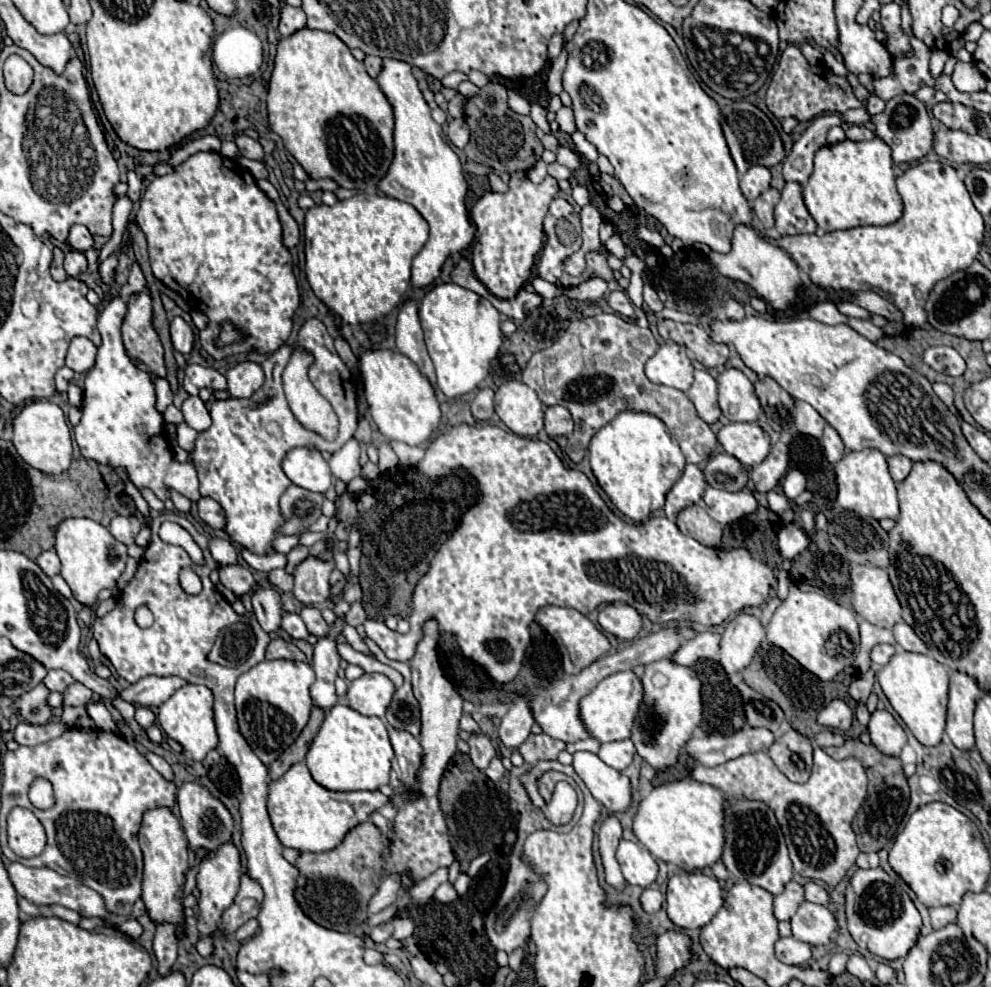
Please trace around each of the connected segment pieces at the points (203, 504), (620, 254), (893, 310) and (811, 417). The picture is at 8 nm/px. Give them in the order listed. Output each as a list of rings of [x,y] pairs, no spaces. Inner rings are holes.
[[[203,497],[197,501],[199,517],[213,529],[225,529],[225,513],[221,511],[221,505],[209,497]]]
[[[614,234],[606,242],[605,246],[608,251],[613,254],[613,256],[619,259],[625,259],[628,248],[623,243],[619,234]]]
[[[859,291],[859,293],[853,293],[853,295],[857,299],[857,305],[865,307],[867,311],[871,311],[875,315],[883,315],[889,321],[903,321],[901,311],[893,303],[889,303],[887,299],[879,297],[877,293],[873,293],[873,291]]]
[[[795,401],[795,425],[801,433],[819,439],[823,435],[825,419],[805,401]]]

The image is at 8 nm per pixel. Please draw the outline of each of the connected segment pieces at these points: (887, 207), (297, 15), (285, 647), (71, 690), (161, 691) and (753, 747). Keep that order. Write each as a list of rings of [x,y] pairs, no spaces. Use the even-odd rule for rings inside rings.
[[[881,139],[841,141],[825,145],[815,153],[815,169],[803,185],[805,205],[817,223],[817,229],[831,231],[859,225],[889,225],[903,213],[901,197],[895,189],[891,147]]]
[[[289,5],[283,7],[283,11],[281,11],[281,23],[279,23],[279,33],[283,37],[293,35],[295,31],[303,29],[305,25],[307,25],[307,15],[305,15],[303,9],[289,7]]]
[[[283,637],[271,639],[265,651],[265,659],[291,659],[291,661],[307,661],[305,655],[297,649],[295,643],[285,641]]]
[[[81,683],[69,685],[63,695],[65,695],[65,705],[83,705],[85,707],[93,699],[93,691]]]
[[[149,675],[145,679],[139,679],[131,687],[123,689],[121,697],[129,703],[137,703],[143,707],[159,707],[183,685],[185,685],[185,679],[181,679],[181,677]]]
[[[745,725],[741,731],[731,735],[727,739],[727,749],[733,757],[743,755],[743,753],[755,753],[755,751],[767,751],[773,743],[773,733],[765,729],[755,729]]]

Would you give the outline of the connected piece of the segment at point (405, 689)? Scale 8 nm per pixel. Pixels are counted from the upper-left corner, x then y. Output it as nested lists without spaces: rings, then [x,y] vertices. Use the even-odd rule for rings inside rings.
[[[405,677],[405,683],[395,691],[391,705],[387,709],[387,723],[399,731],[409,731],[419,739],[421,733],[421,715],[419,703],[411,691],[411,681]]]

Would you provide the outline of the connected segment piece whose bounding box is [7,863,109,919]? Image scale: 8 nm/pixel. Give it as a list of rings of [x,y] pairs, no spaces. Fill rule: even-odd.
[[[11,863],[7,867],[7,871],[9,871],[9,879],[11,879],[15,891],[21,897],[29,899],[31,903],[35,903],[39,907],[57,903],[57,905],[63,905],[67,909],[77,911],[81,917],[99,917],[99,919],[107,919],[109,917],[109,911],[105,909],[105,901],[101,899],[101,895],[97,891],[85,887],[81,881],[77,881],[73,877],[59,875],[59,873],[55,873],[53,869],[47,869],[47,867],[35,869],[35,867],[25,867],[21,863]]]

